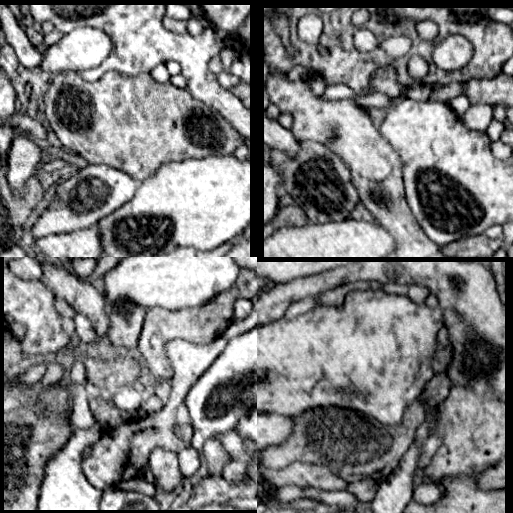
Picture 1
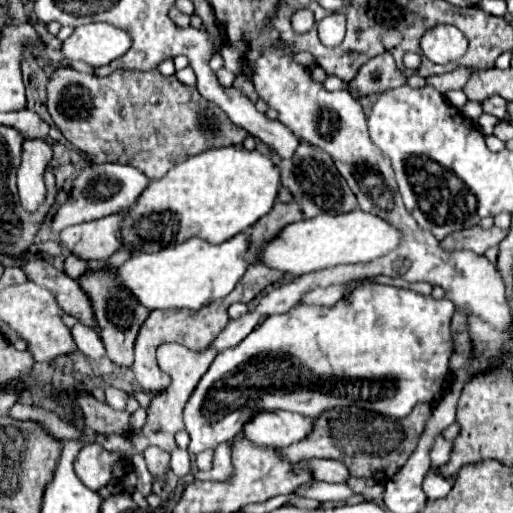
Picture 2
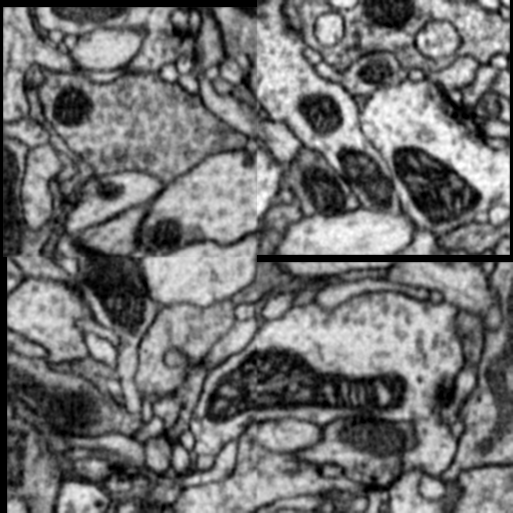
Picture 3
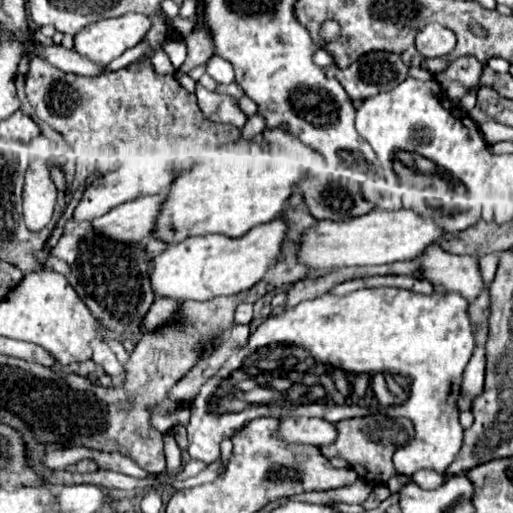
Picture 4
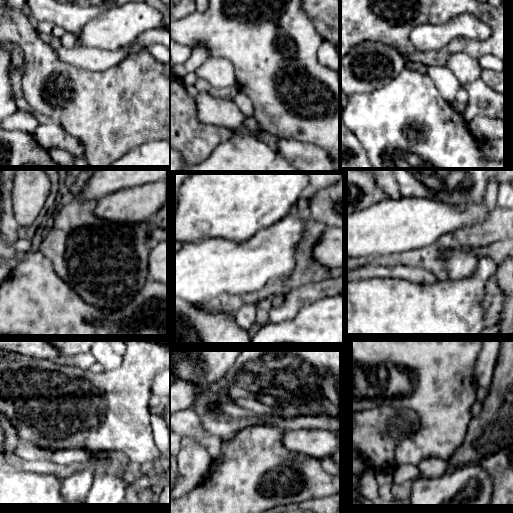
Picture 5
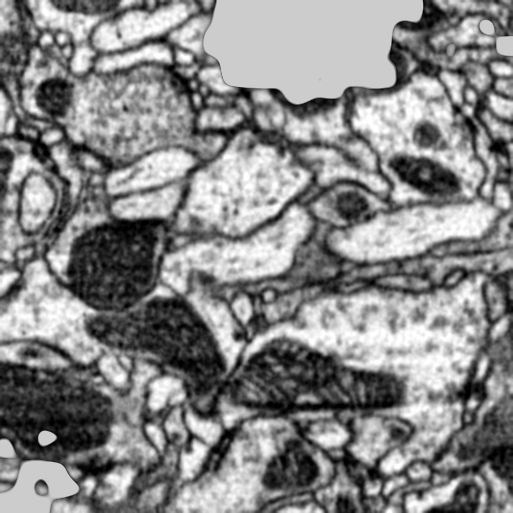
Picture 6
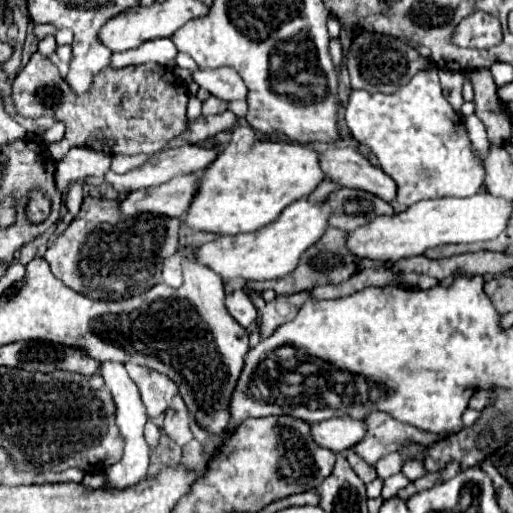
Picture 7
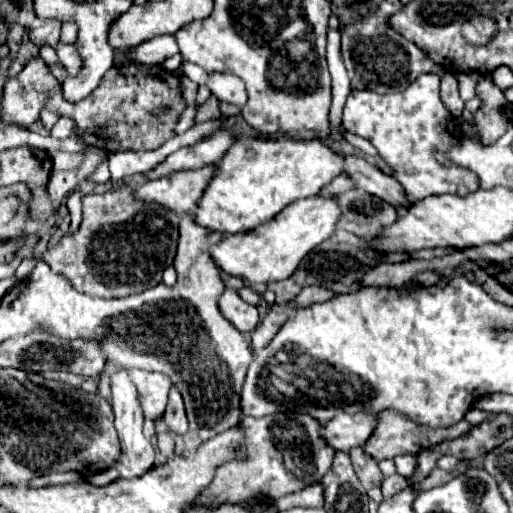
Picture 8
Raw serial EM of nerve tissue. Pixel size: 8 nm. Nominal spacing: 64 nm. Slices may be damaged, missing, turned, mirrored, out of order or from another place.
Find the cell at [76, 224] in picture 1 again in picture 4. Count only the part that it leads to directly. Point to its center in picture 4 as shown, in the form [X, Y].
[145, 177]

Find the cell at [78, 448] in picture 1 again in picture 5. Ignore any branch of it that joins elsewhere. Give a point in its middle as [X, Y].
[76, 489]

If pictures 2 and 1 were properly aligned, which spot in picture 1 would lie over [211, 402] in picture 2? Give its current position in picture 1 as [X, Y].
[215, 398]

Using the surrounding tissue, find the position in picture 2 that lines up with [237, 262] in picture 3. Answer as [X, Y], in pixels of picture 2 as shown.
[231, 262]

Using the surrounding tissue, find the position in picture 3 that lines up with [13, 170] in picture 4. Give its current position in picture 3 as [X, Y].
[11, 176]

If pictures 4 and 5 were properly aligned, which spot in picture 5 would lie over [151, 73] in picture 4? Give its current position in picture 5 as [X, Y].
[152, 66]

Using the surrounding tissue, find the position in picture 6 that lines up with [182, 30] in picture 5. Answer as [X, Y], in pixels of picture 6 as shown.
[186, 31]

